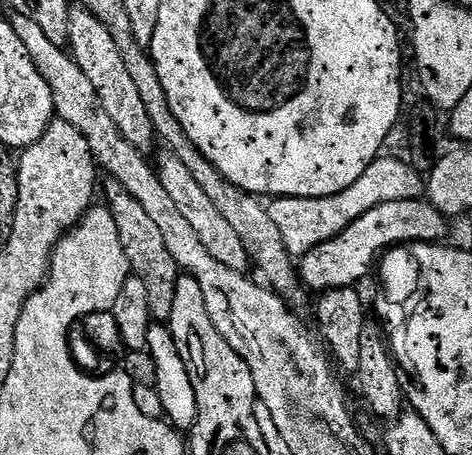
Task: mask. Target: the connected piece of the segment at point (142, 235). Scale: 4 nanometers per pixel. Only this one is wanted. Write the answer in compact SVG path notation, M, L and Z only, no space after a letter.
M108 178L106 182L105 205L111 210L113 222L117 224L117 237L121 237L121 249L125 249L130 274L145 285L152 320L166 324L173 313L173 293L177 293L177 281L181 274L177 261L173 261L173 253L169 253L165 246L165 237L161 237L161 229L157 229L157 225L150 220L145 209L137 205L135 198L125 188L120 187L116 179Z

